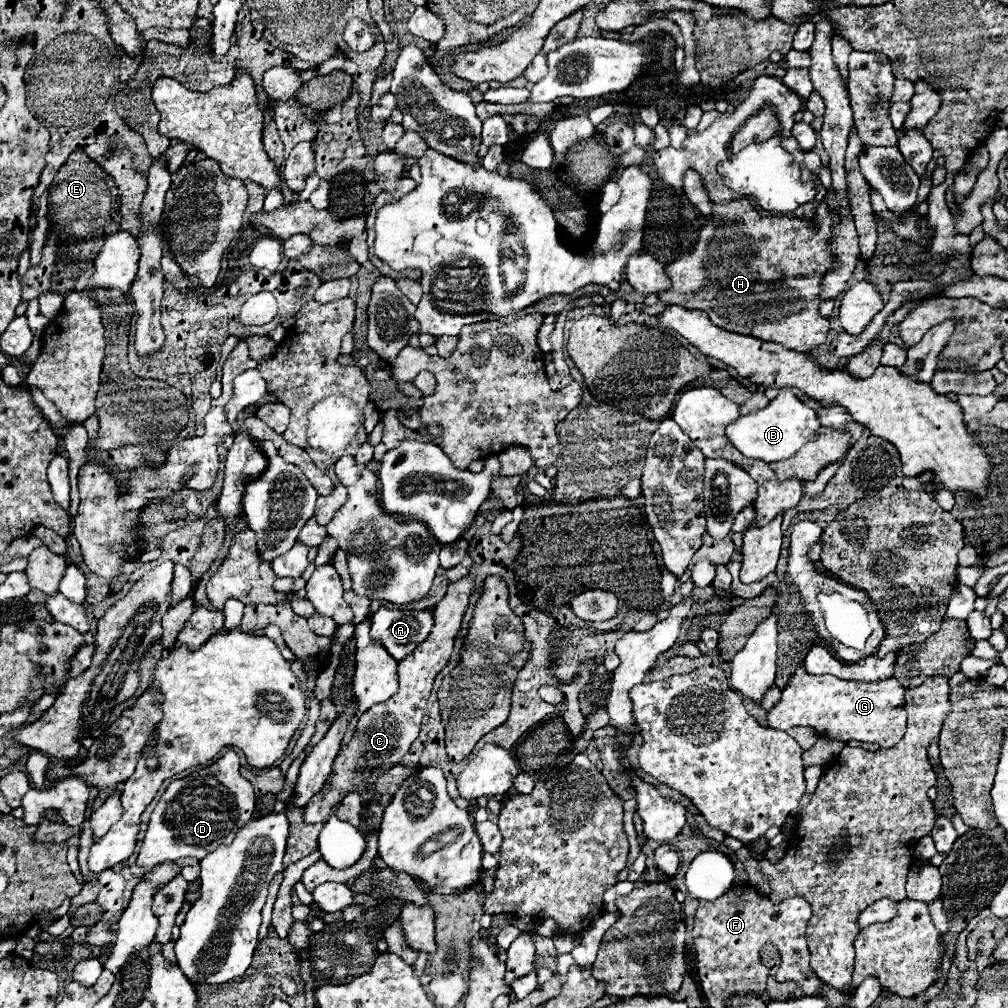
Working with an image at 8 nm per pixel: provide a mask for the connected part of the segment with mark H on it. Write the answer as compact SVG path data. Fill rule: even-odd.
M736 198L722 204L712 202L712 216L704 218L692 252L680 254L674 262L666 264L666 274L670 276L672 286L660 294L660 302L680 304L688 310L698 308L724 330L778 342L788 350L810 352L822 346L830 332L830 320L820 316L818 302L820 280L836 262L836 256L830 256L830 238L838 218L840 216L830 210L826 198L816 208L812 224L796 216L764 216L748 198Z

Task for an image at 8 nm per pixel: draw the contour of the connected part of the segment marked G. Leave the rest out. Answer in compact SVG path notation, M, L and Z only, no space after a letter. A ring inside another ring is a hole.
M800 662L798 670L788 680L788 686L782 688L780 702L772 706L772 710L768 710L766 716L768 716L768 726L778 730L788 730L792 726L810 726L820 736L832 740L878 742L882 748L890 748L902 740L906 730L906 718L900 714L902 706L904 706L904 688L894 676L880 682L854 682L854 680L840 680L836 676L812 676L804 672L804 662Z

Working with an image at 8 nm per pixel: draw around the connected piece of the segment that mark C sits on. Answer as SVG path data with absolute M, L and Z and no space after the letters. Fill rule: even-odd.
M462 578L448 586L446 596L434 608L436 624L434 624L428 640L424 640L424 644L420 644L420 648L416 648L416 652L412 652L408 658L398 662L398 684L400 684L398 692L392 698L388 698L384 704L374 704L368 712L364 712L360 716L358 734L350 740L350 744L334 760L332 786L314 794L312 800L306 804L306 808L304 808L306 822L326 822L332 814L332 806L338 804L344 794L360 792L366 786L372 786L376 776L386 772L390 766L396 766L400 762L400 758L408 752L410 744L418 738L420 720L424 716L434 678L444 668L444 664L448 662L448 658L452 654L454 636L460 630L460 622L462 622L464 610L468 606L468 596L470 596L472 588L474 588L474 580L470 580L470 578Z

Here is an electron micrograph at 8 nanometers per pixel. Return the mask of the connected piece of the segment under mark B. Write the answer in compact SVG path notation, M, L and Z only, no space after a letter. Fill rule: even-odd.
M782 390L766 408L752 412L748 416L740 416L726 428L726 436L730 442L748 458L778 462L794 456L808 440L816 440L816 432L820 430L820 420L814 408L798 400L790 390Z

